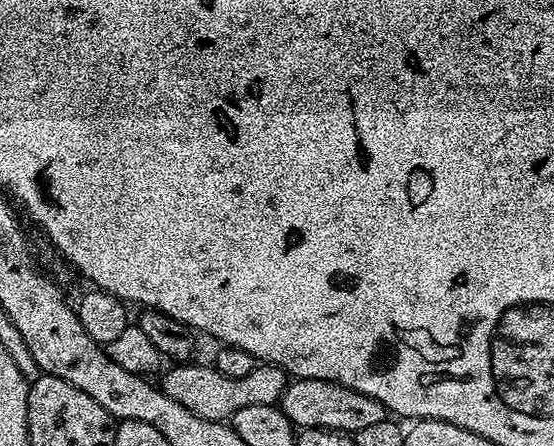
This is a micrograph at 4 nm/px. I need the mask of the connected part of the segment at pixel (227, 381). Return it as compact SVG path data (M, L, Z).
M259 364L247 376L232 378L223 376L223 372L217 370L216 365L209 366L173 366L169 371L164 371L165 379L159 382L162 390L175 404L183 404L187 412L195 412L203 420L212 422L225 422L232 419L239 408L251 408L251 404L267 404L272 406L280 403L285 395L287 375L277 366Z

